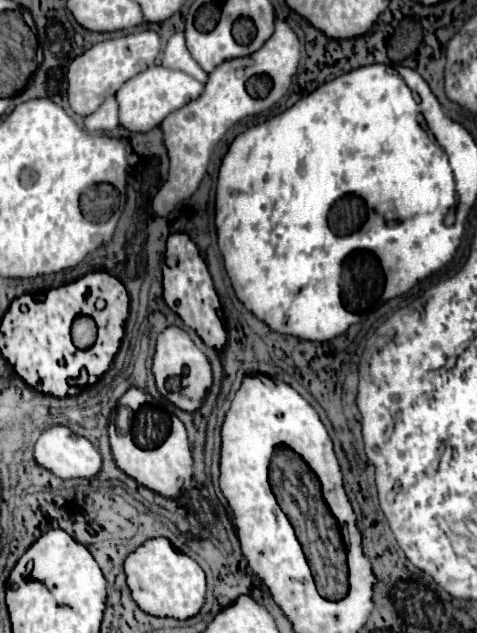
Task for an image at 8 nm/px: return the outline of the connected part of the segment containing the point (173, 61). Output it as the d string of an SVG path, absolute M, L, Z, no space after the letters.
M176 32L166 48L164 48L164 58L162 58L162 66L164 68L172 68L172 70L182 70L186 74L190 74L192 78L200 80L202 84L206 82L208 74L196 64L196 60L190 56L186 44L184 44L184 34L182 32Z

